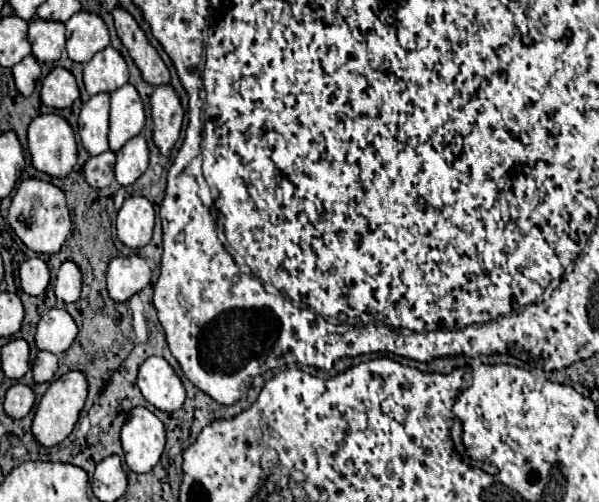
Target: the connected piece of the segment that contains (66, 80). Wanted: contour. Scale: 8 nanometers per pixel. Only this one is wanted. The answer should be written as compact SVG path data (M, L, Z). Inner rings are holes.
M55 67L45 79L41 87L41 101L53 109L67 109L79 97L79 89L75 77L61 67Z

